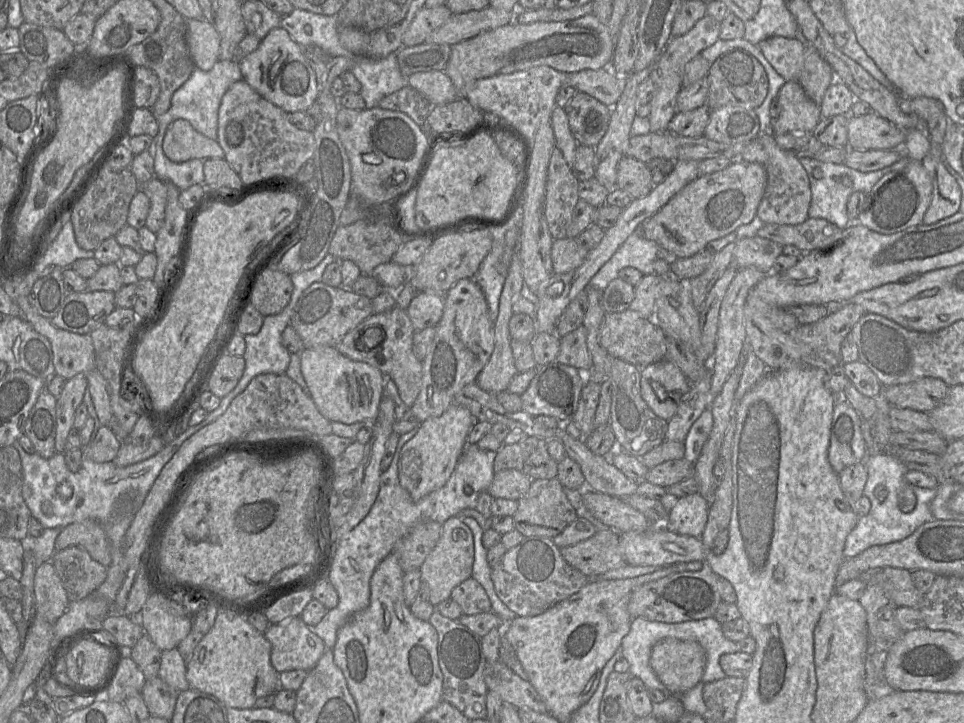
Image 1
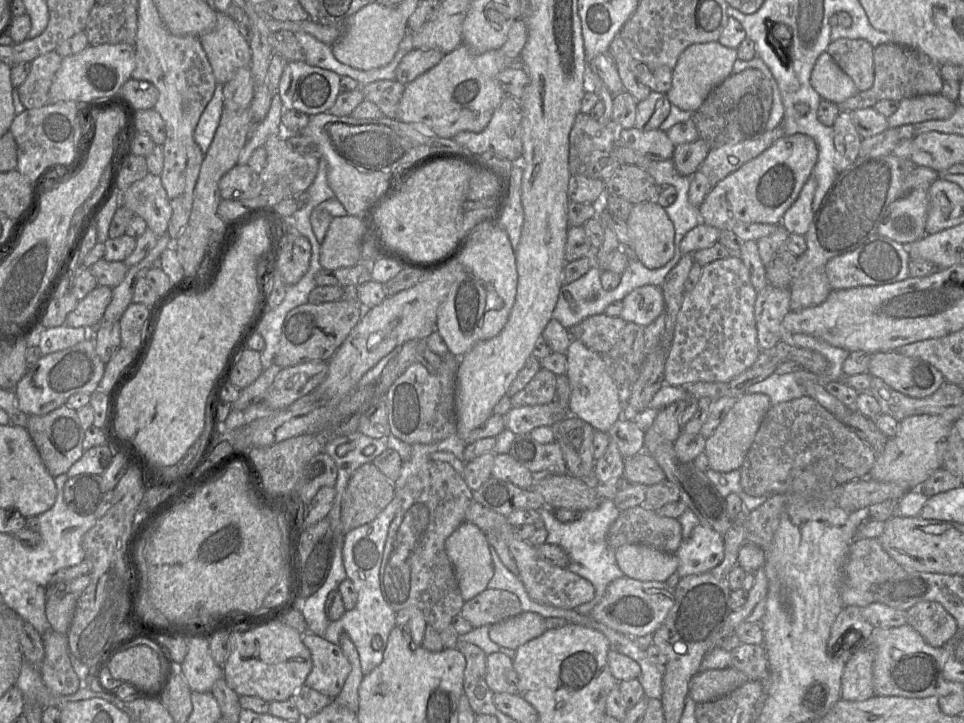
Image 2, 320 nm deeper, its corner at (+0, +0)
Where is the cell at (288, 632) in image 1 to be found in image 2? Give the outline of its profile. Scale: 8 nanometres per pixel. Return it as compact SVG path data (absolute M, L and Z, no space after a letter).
M313 633L302 634L302 642L311 653L312 669L305 685L336 698L351 671L351 665L339 645Z

